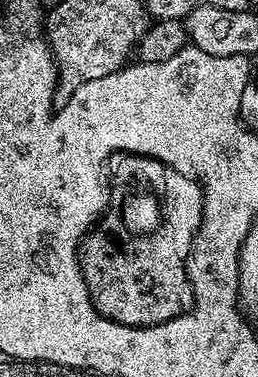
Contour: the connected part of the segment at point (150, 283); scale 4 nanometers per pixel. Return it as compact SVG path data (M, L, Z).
M114 153L111 161L112 165L114 164L113 185L111 181L112 196L114 193L115 196L122 196L121 198L124 198L126 195L132 194L134 192L133 185L138 185L136 187L138 190L148 191L157 198L161 206L161 222L159 222L156 229L154 229L153 232L148 235L127 235L127 230L120 216L118 216L116 212L112 213L112 211L109 211L106 212L103 217L103 225L105 221L105 229L101 229L102 227L94 228L92 232L86 236L85 240L81 242L81 247L79 250L79 256L81 259L81 274L87 283L89 298L93 301L93 311L99 315L103 315L107 319L111 319L115 323L119 323L120 325L130 325L136 329L146 329L152 325L165 325L167 322L176 319L176 317L183 316L183 314L189 312L189 310L193 308L193 288L189 282L189 271L187 266L193 251L193 240L197 237L197 232L201 226L201 216L203 215L203 207L205 206L203 191L201 190L201 185L195 180L195 178L183 175L175 167L171 167L167 163L163 163L154 157L140 157L138 153Z

